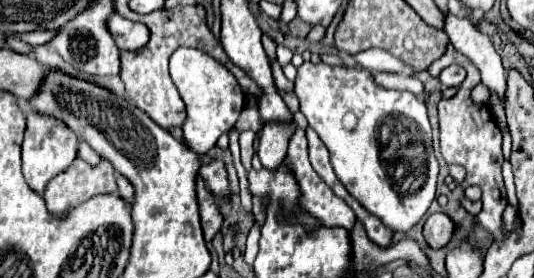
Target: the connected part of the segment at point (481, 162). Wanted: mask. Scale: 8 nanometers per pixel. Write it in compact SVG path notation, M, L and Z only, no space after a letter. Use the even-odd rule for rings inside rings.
M460 87L450 99L442 99L438 104L440 151L446 163L456 163L466 167L466 179L462 187L478 185L482 189L482 211L478 213L478 223L496 239L506 241L508 231L504 229L502 213L508 205L506 187L502 181L502 133L494 123L492 111L486 105L476 105L470 97L472 89Z

